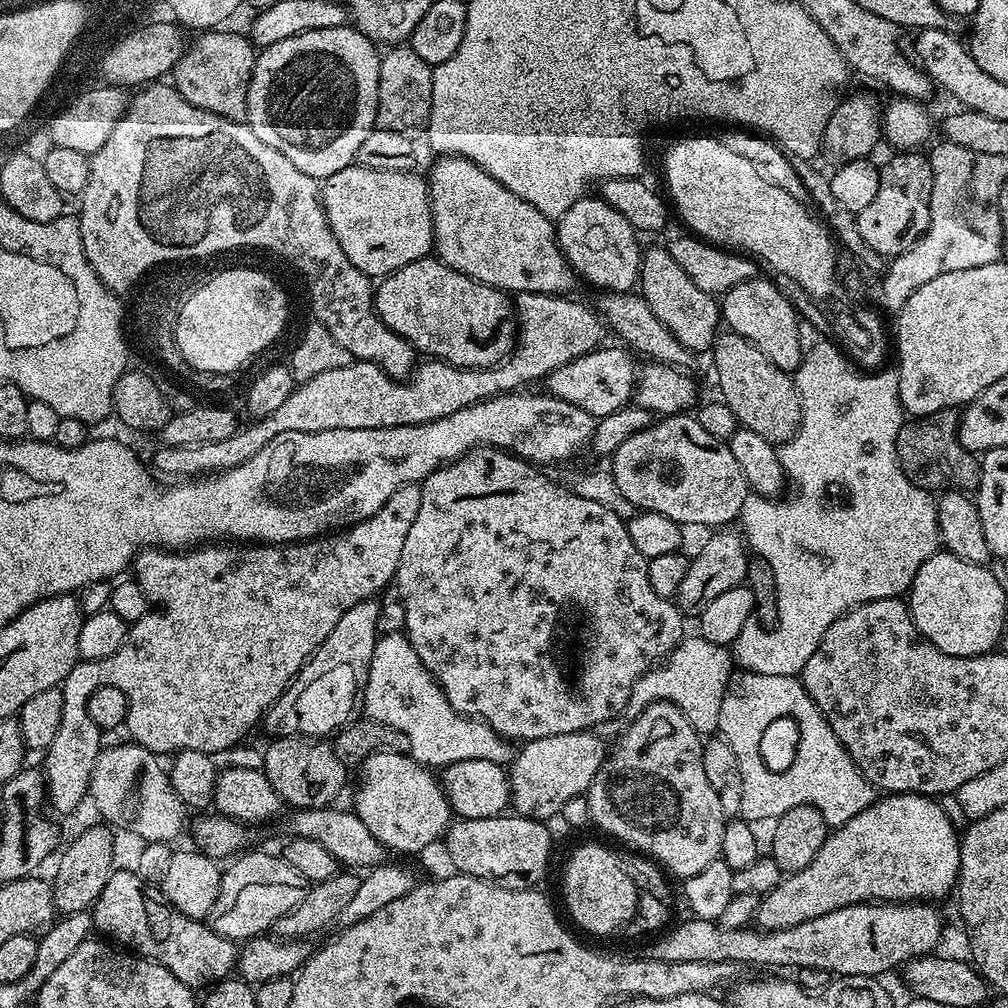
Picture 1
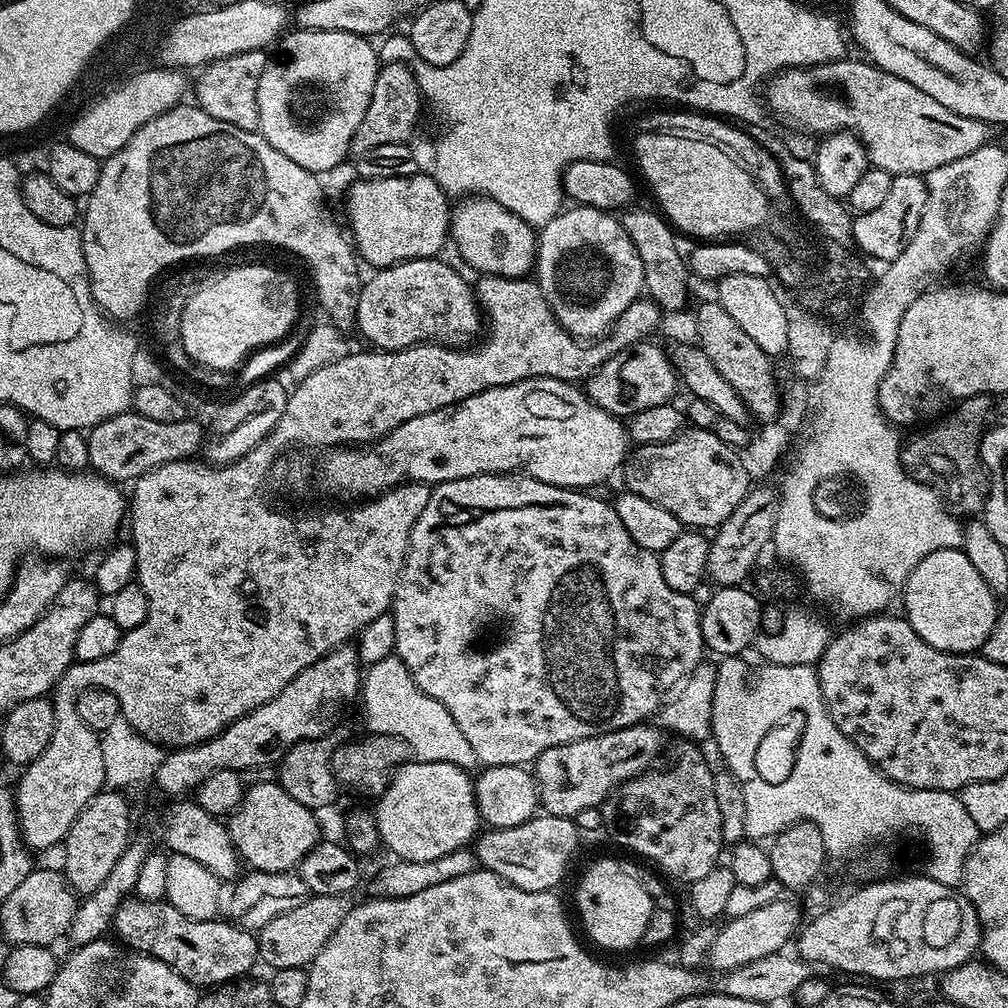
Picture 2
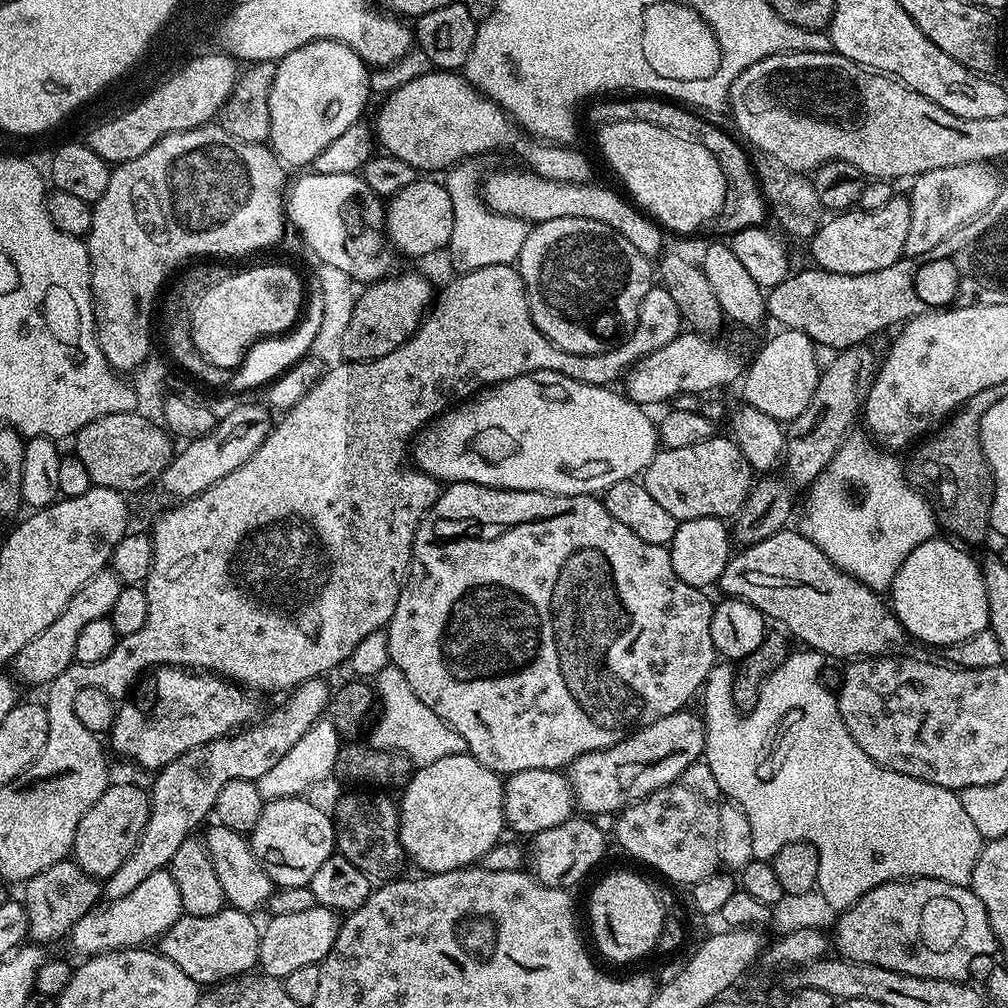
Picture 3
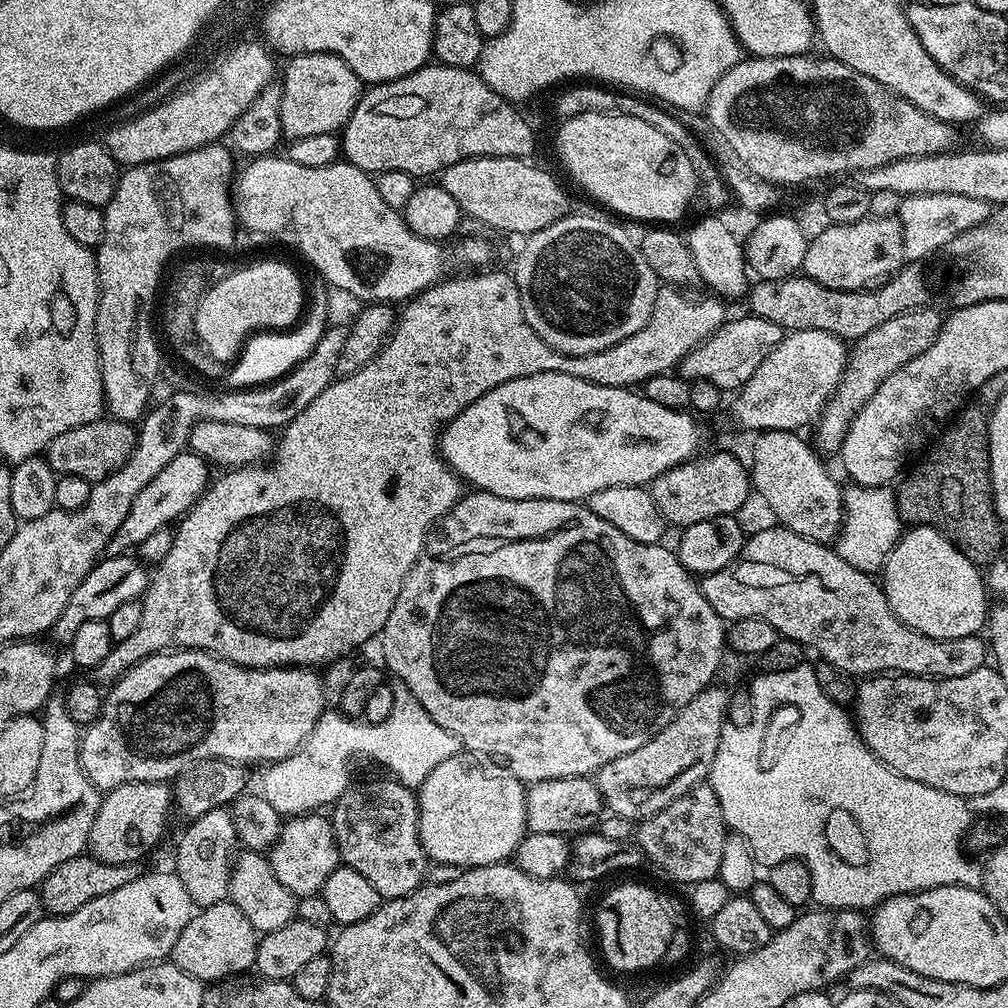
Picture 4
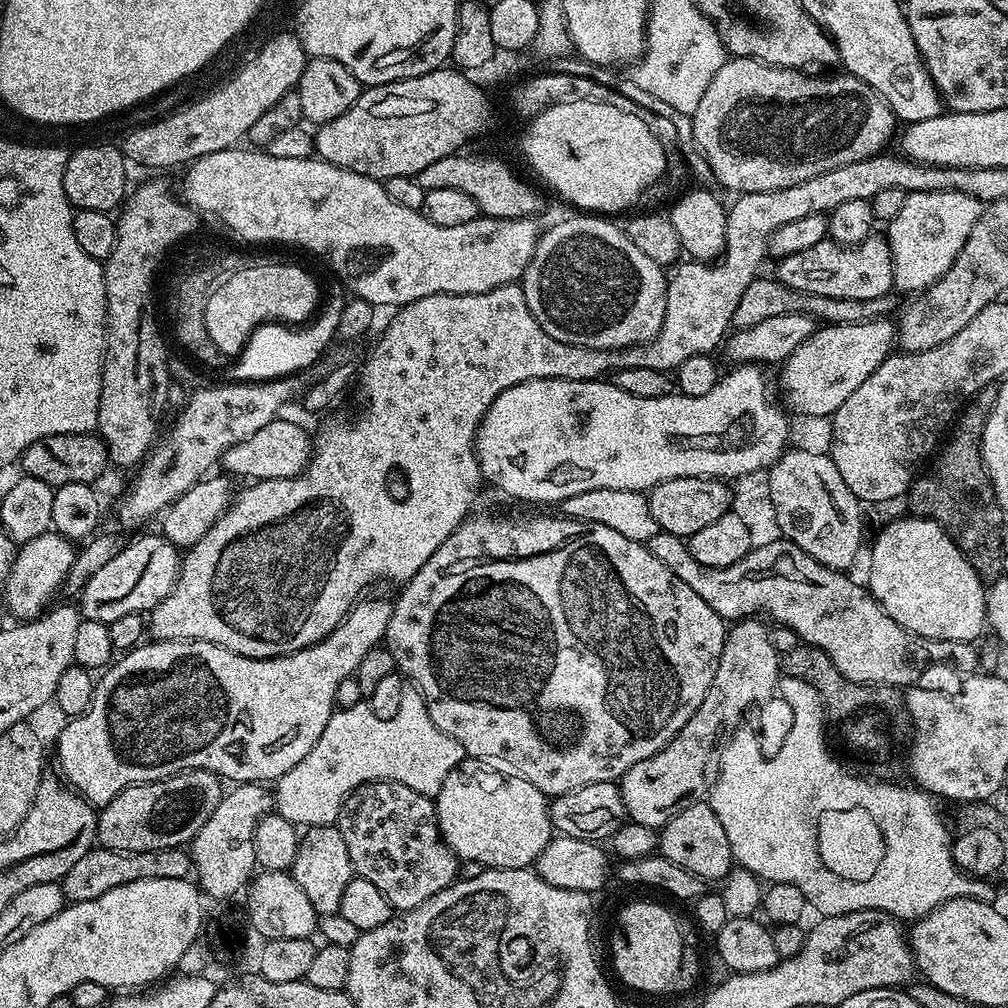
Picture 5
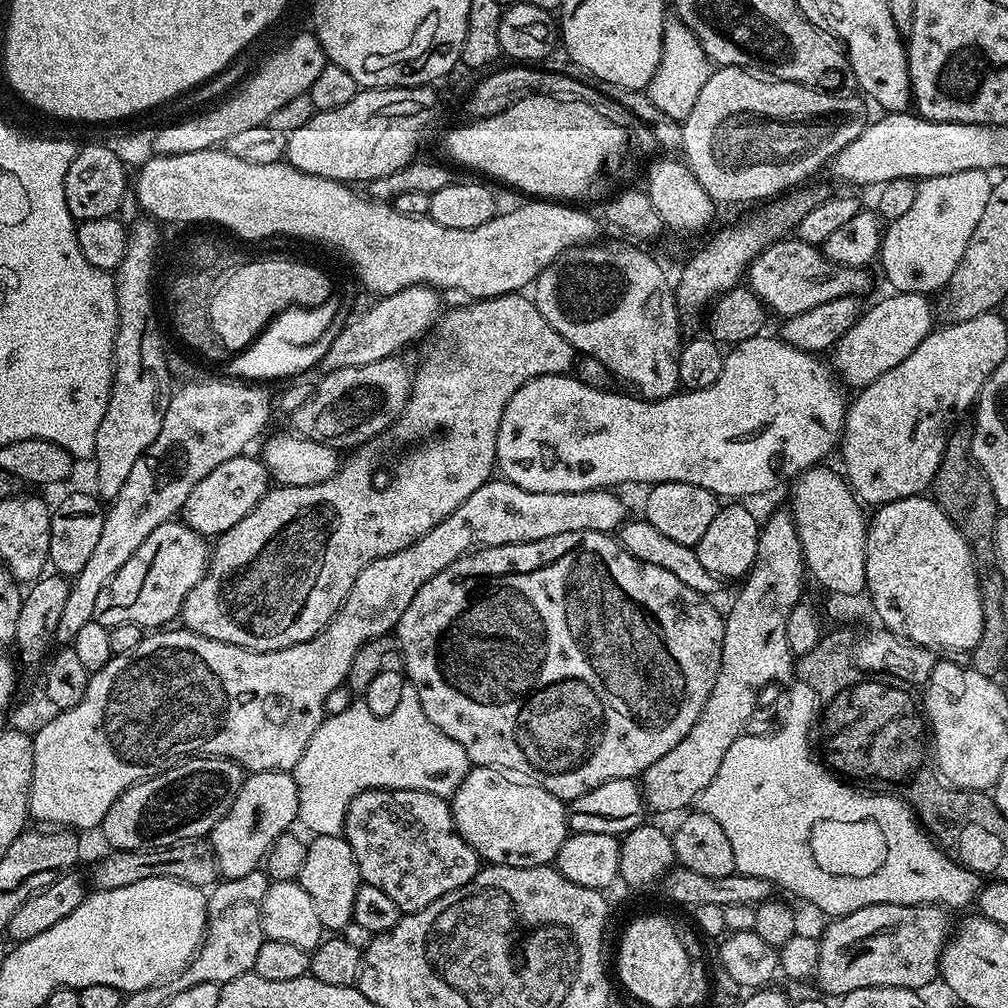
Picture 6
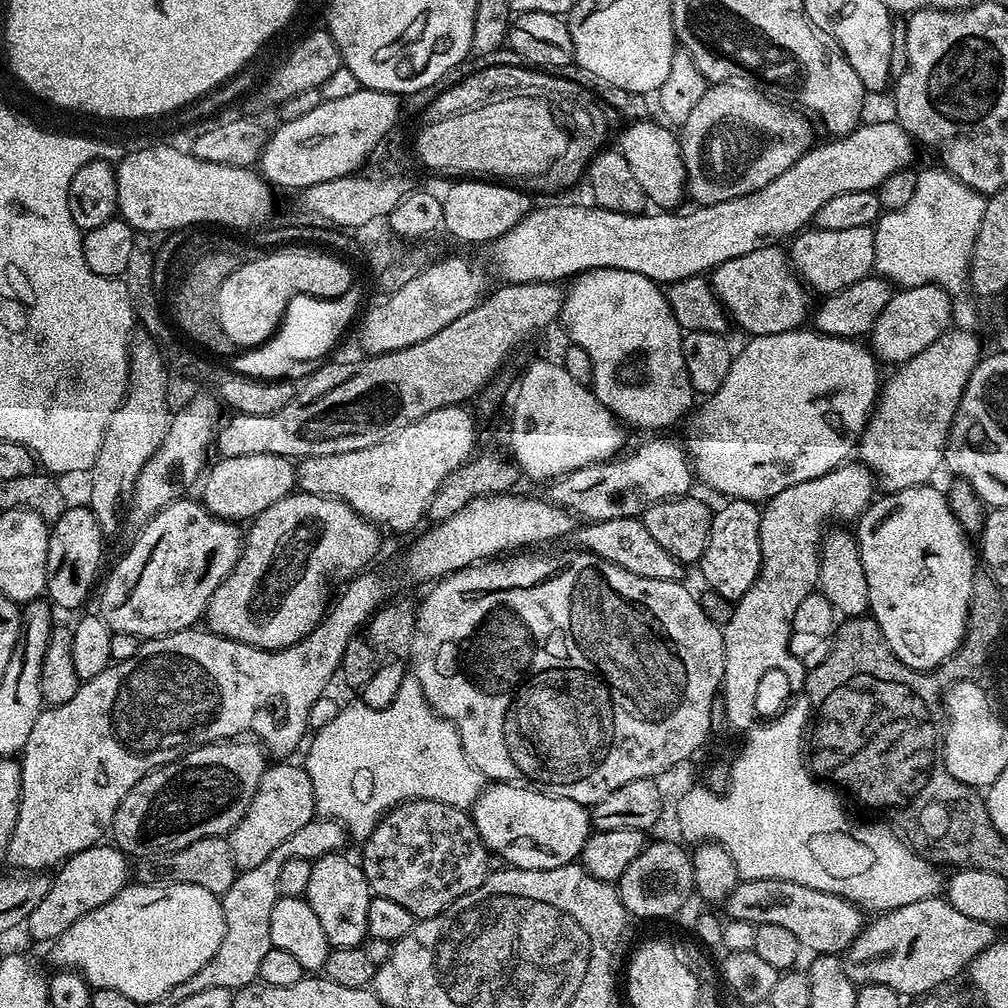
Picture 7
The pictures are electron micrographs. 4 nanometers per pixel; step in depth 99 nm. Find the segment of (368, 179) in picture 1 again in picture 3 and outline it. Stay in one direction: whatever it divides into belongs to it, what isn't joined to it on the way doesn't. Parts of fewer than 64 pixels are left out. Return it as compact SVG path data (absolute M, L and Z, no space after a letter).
M417 178L410 182L403 190L396 193L387 201L384 208L383 231L386 239L397 253L404 256L428 256L431 252L447 249L450 242L450 234L454 234L454 202L450 202L450 194L443 183L436 178Z

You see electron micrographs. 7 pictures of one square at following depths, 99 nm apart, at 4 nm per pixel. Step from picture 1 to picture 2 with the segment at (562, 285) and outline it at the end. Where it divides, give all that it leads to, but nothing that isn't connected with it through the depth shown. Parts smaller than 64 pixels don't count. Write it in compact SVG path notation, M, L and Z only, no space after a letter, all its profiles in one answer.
M468 194L457 204L450 212L450 240L476 274L527 277L535 269L537 229L488 196Z

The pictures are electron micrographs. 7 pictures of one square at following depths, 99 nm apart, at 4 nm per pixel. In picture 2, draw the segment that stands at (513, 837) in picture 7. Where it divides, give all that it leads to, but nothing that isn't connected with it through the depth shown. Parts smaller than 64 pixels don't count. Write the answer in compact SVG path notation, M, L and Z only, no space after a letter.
M413 759L410 764L401 764L400 767L392 773L392 780L389 782L388 788L375 801L375 804L374 815L376 818L376 825L380 831L380 839L386 845L386 848L388 844L389 850L393 852L391 855L401 860L409 860L410 862L434 862L434 858L442 858L454 850L465 847L482 828L480 807L476 805L476 790L473 777L469 775L465 769L454 766L450 762L426 762L425 760Z

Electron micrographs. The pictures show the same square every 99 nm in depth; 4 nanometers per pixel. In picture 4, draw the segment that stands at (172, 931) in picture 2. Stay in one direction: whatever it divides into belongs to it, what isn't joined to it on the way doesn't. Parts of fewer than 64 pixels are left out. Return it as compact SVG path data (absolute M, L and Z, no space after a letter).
M225 902L201 908L182 930L171 959L201 982L219 982L247 973L256 963L258 933L237 904Z

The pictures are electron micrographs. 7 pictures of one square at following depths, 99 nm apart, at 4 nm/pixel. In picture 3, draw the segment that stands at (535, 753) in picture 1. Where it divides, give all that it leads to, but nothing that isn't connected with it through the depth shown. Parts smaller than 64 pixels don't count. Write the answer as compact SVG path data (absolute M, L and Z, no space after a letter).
M681 710L654 722L648 728L638 728L631 736L619 740L614 746L594 750L582 754L572 764L568 765L566 775L568 785L572 787L574 804L581 813L595 814L597 812L615 812L645 800L650 794L654 794L659 788L665 788L680 779L680 775L692 764L697 763L704 755L704 722L699 715L692 710Z

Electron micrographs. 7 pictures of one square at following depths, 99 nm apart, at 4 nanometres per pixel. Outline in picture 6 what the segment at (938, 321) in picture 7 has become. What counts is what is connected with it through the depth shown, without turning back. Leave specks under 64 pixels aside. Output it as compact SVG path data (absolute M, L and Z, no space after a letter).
M896 292L885 298L881 304L876 304L872 309L865 311L859 319L856 320L854 326L850 330L846 330L846 334L842 334L842 338L837 342L834 351L831 353L831 363L834 365L834 372L837 377L849 389L859 390L865 388L870 382L874 382L878 378L882 378L882 374L886 374L886 370L894 370L894 366L898 366L902 362L906 362L906 358L910 358L910 354L914 354L914 350L918 350L918 342L922 342L933 331L932 312L934 316L934 304L932 304L927 295L923 292Z

